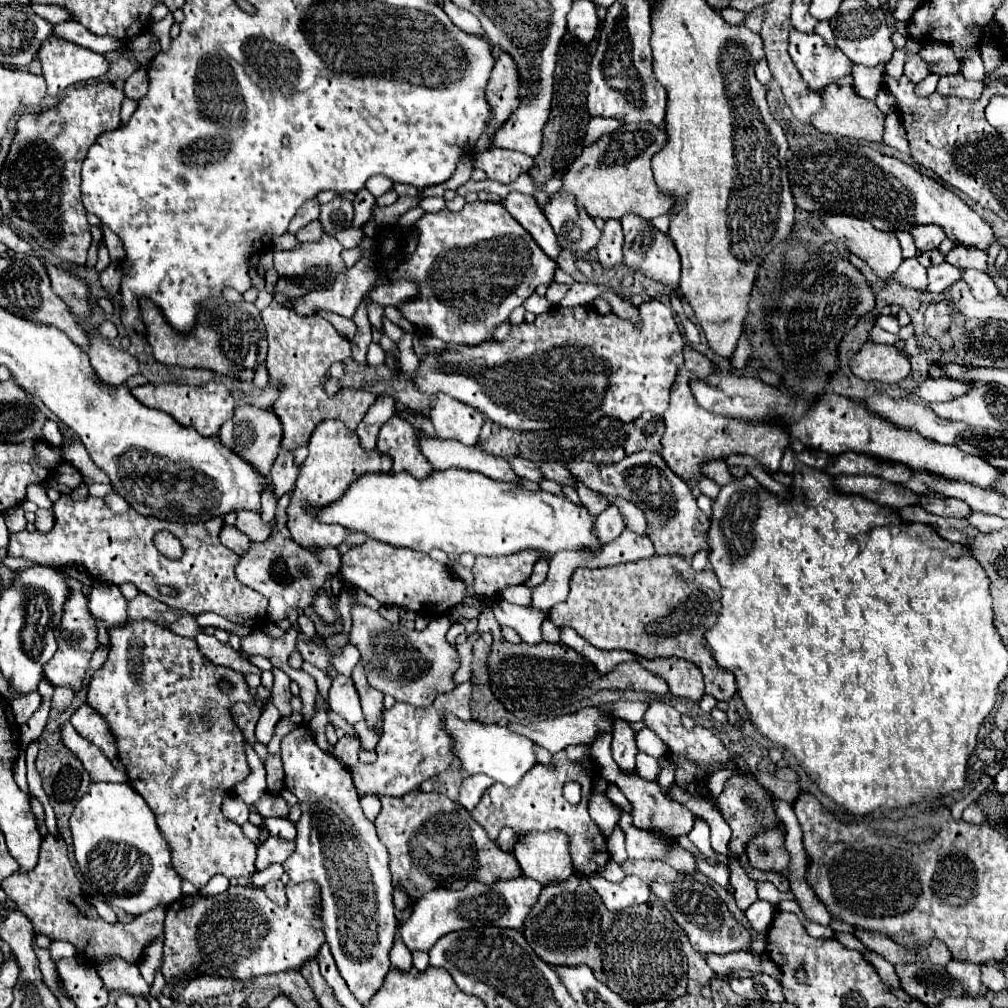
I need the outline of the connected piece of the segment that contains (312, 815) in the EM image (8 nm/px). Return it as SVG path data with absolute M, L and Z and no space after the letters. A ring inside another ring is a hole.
M297 726L281 740L281 758L285 770L285 788L291 790L303 808L301 820L297 822L297 838L295 838L295 852L289 860L283 862L285 872L293 882L307 882L313 880L319 886L323 904L317 904L319 918L323 922L323 932L331 954L337 962L337 968L347 982L353 996L367 1006L373 994L381 988L385 974L389 972L389 950L393 948L393 940L397 934L397 918L393 906L393 882L389 872L389 852L385 850L383 842L377 838L375 824L363 814L359 806L359 796L353 786L351 772L345 770L339 760L323 752L311 732L303 726Z

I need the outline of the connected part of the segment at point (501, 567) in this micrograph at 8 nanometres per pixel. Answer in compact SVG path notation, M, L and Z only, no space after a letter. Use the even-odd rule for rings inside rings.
M521 554L521 558L485 558L477 556L473 566L475 584L471 592L475 596L495 598L509 584L521 584L529 578L537 554Z

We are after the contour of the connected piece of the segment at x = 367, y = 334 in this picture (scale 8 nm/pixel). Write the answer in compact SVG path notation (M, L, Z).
M370 292L364 296L359 305L353 321L356 324L357 332L350 341L352 358L356 362L366 362L366 354L369 344L372 342L371 324L368 320L367 302L370 300Z

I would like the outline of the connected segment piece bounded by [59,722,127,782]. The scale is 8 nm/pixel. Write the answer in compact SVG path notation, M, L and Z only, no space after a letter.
M63 722L59 726L61 744L83 764L83 768L89 772L91 782L125 782L125 774L119 772L97 748L93 742L77 734L77 730L71 726L71 722Z

